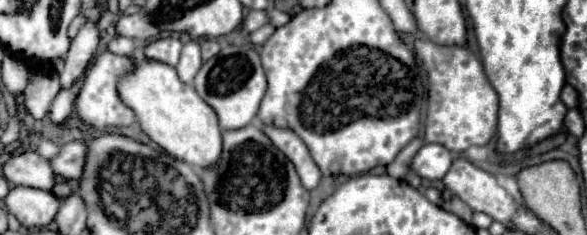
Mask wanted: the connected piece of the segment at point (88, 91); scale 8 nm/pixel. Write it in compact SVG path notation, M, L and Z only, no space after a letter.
M101 51L99 55L95 55L91 67L87 69L87 75L85 75L85 83L79 91L79 115L81 115L81 121L97 131L111 131L115 127L129 127L135 119L133 111L121 101L119 93L117 93L117 83L123 75L131 73L135 69L135 63L131 57L125 57L125 55L115 55L111 51Z

